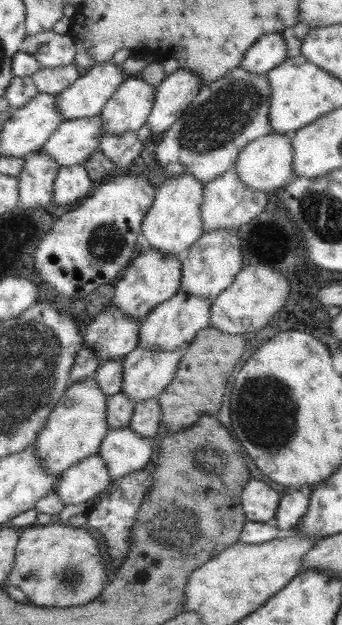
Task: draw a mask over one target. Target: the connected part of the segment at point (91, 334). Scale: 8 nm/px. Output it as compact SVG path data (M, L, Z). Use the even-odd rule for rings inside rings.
M113 304L87 326L84 350L100 352L103 363L106 360L124 359L140 347L142 323Z

